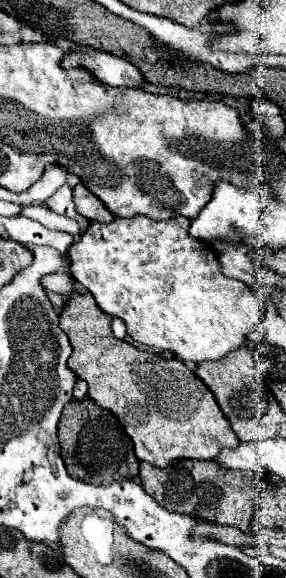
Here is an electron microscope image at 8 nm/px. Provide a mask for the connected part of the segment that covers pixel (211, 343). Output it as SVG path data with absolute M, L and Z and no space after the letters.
M134 216L134 218L114 218L114 222L110 224L100 224L100 222L90 222L88 230L82 232L74 242L72 246L68 248L68 262L70 262L70 274L72 278L82 284L86 290L90 290L90 294L94 296L98 308L108 314L108 316L116 316L120 320L124 320L126 328L128 328L128 334L140 342L140 344L146 344L146 346L154 346L154 348L160 348L160 350L170 350L172 354L176 354L176 358L180 358L182 362L204 362L204 360L220 360L224 358L228 352L240 348L246 340L246 336L254 330L254 326L260 322L262 314L264 314L264 308L262 308L262 302L258 300L258 296L250 290L250 286L246 286L244 282L238 282L238 280L230 280L226 278L222 272L220 272L220 264L218 264L218 258L216 258L216 252L212 250L212 246L192 238L188 234L188 226L190 226L190 220L188 218L182 218L182 216L174 216L174 218L168 218L168 220L152 220L148 216Z

